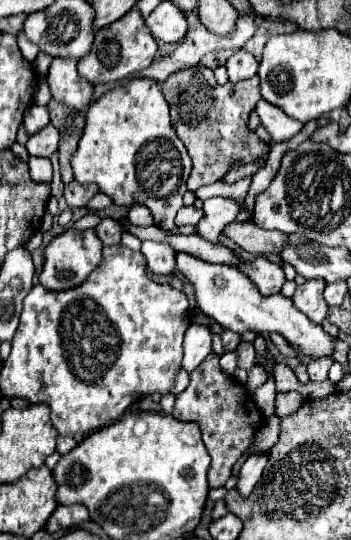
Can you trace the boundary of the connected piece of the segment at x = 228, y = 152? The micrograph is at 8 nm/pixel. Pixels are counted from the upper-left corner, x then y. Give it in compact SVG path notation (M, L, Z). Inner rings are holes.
M195 65L189 69L179 69L173 75L169 75L163 85L161 85L161 93L165 97L165 101L169 103L171 109L171 123L177 131L177 137L183 141L183 145L187 147L191 159L193 159L193 171L187 179L187 189L189 191L197 191L201 185L209 185L223 178L230 170L231 165L235 163L253 163L257 161L259 167L265 167L265 157L269 155L269 147L267 143L263 143L255 131L251 131L247 127L249 121L249 113L253 111L253 107L257 105L257 101L261 99L259 95L259 77L251 77L239 83L225 83L219 85L215 83L215 75L211 69L203 67L203 65Z

